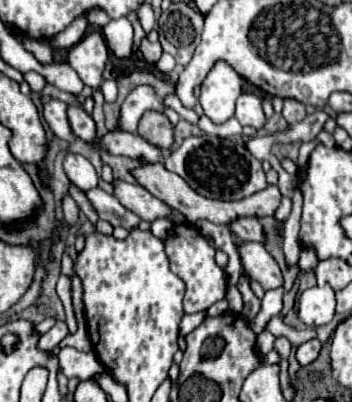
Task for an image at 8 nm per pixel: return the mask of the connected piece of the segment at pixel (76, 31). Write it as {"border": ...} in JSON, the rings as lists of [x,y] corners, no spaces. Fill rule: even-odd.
{"border":[[[78,17],[78,21],[74,21],[70,27],[66,27],[62,33],[58,33],[58,37],[54,37],[52,41],[50,41],[50,45],[54,45],[54,47],[72,47],[72,45],[76,45],[82,37],[84,37],[84,33],[86,33],[86,27],[88,27],[88,19],[86,17]]]}

